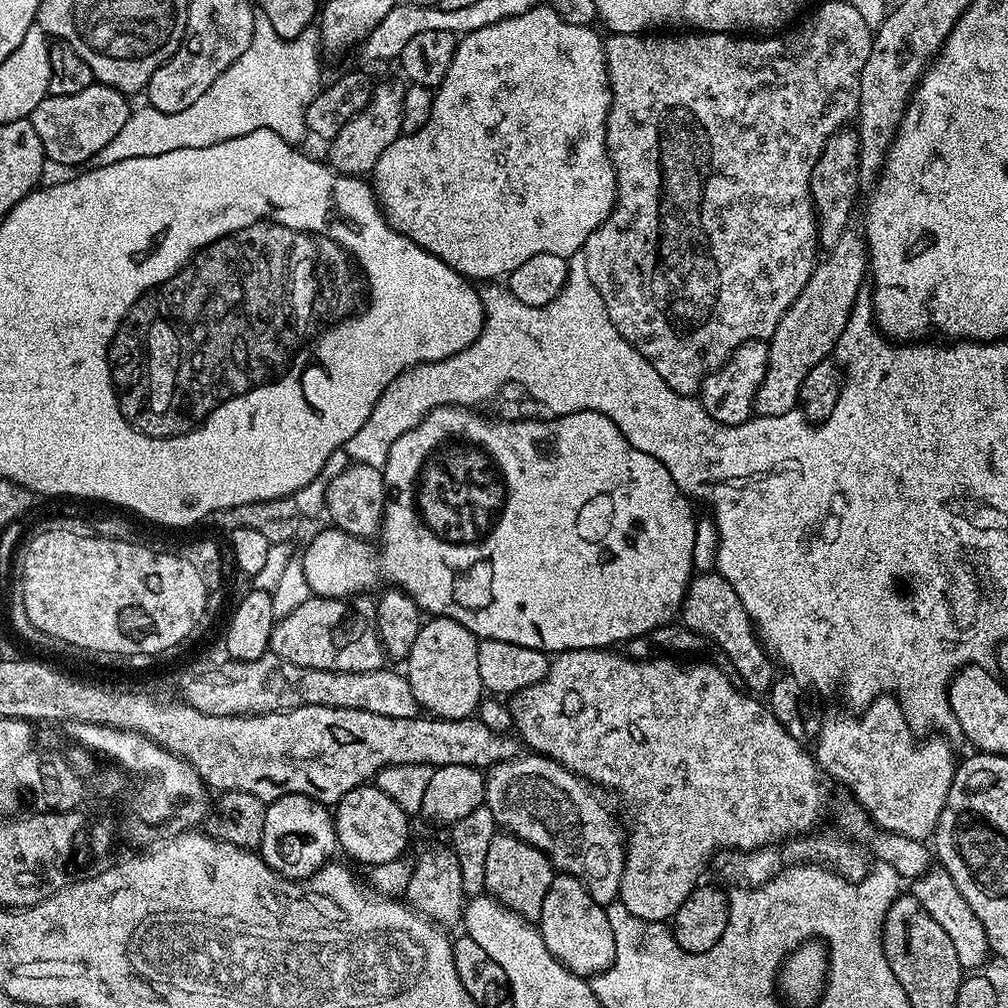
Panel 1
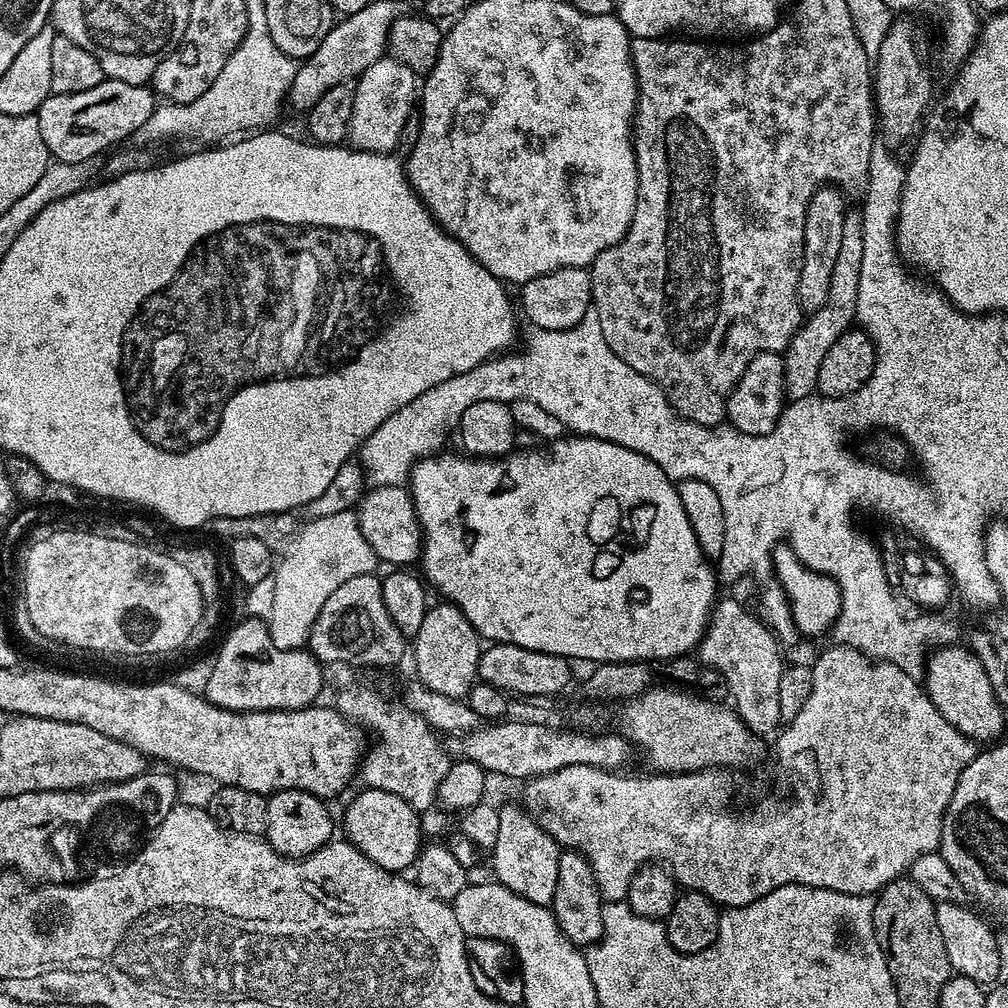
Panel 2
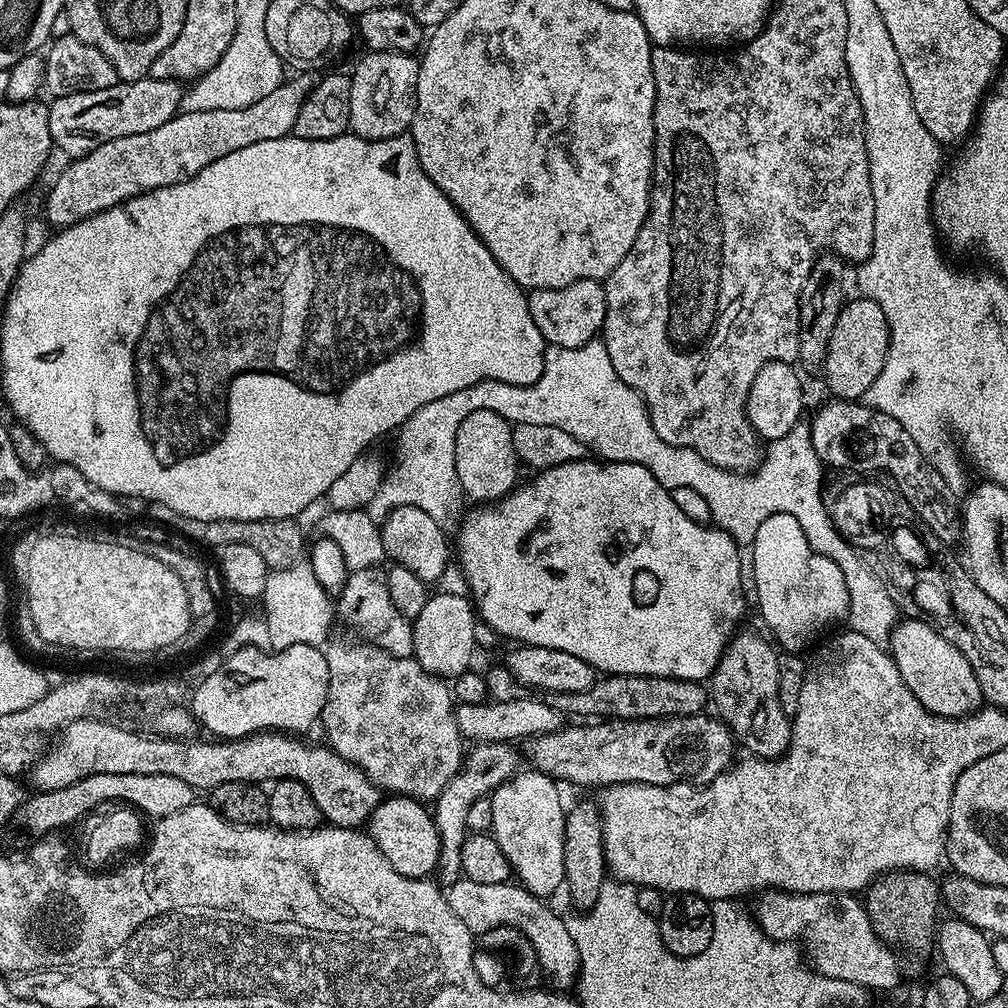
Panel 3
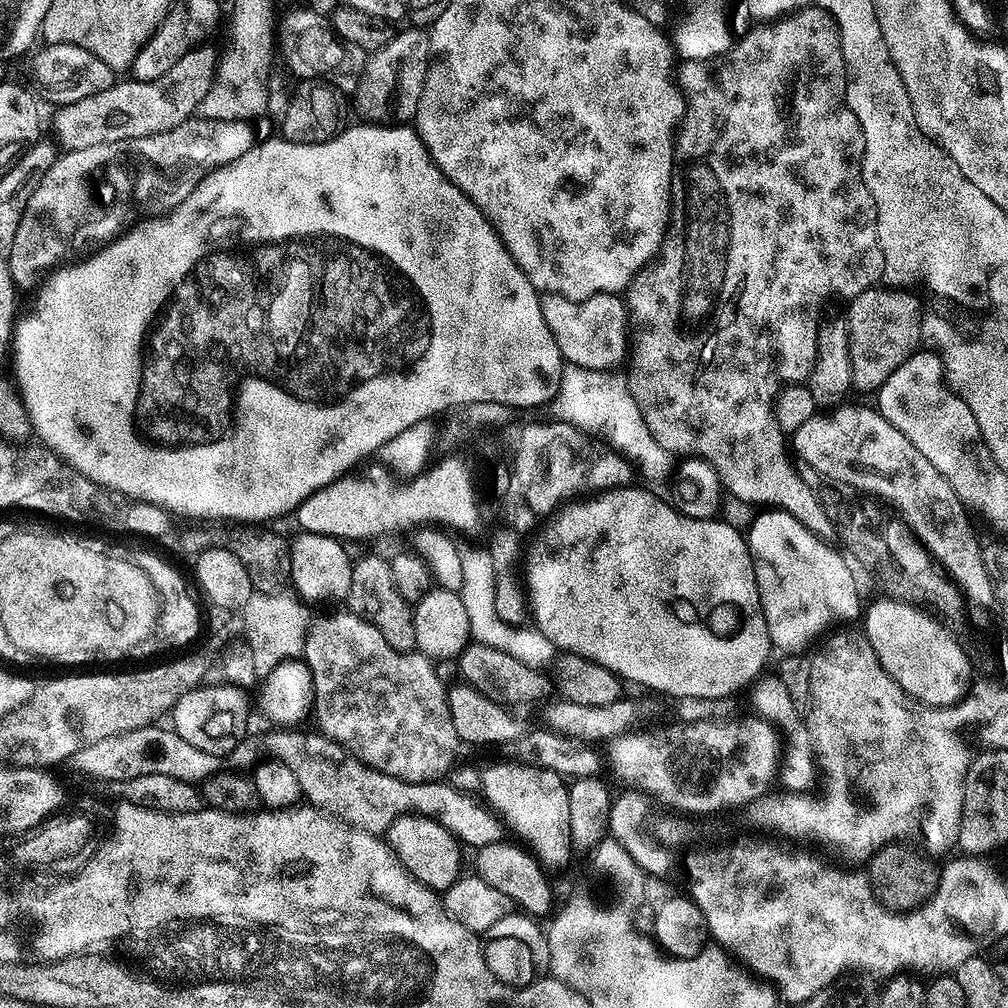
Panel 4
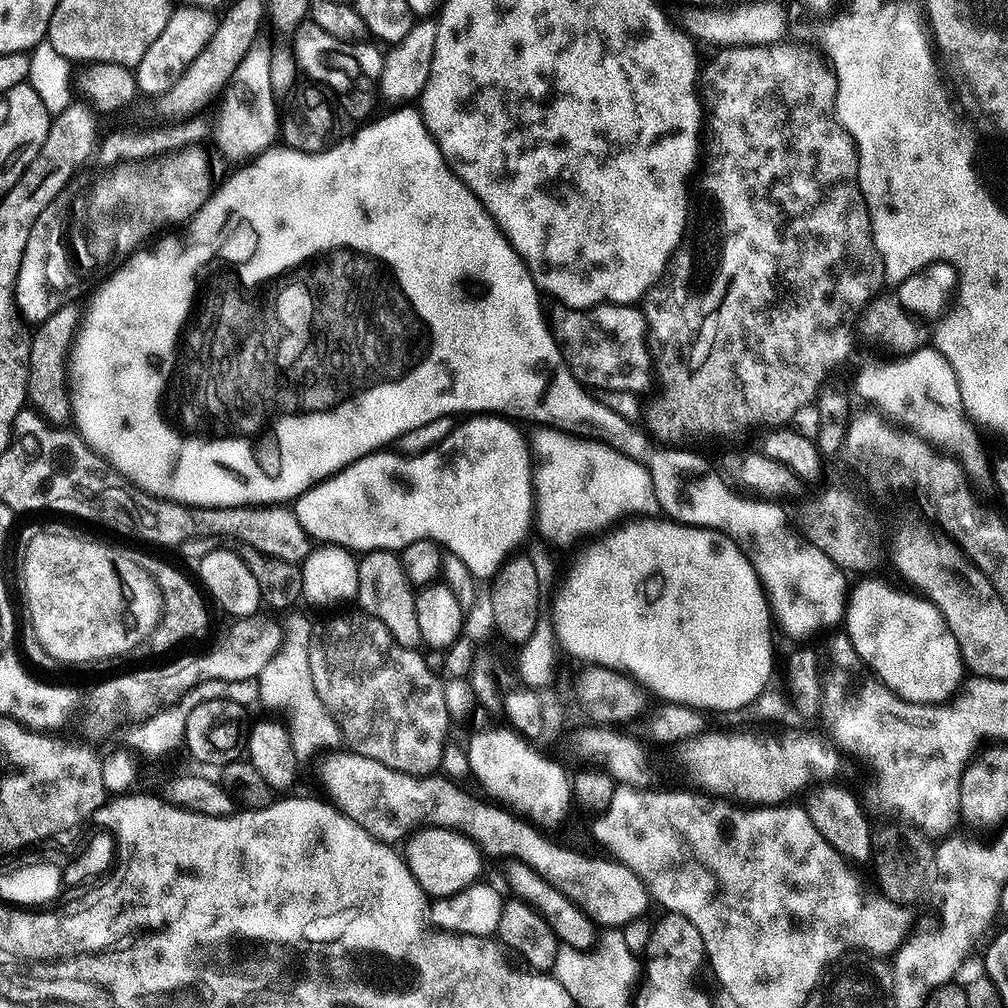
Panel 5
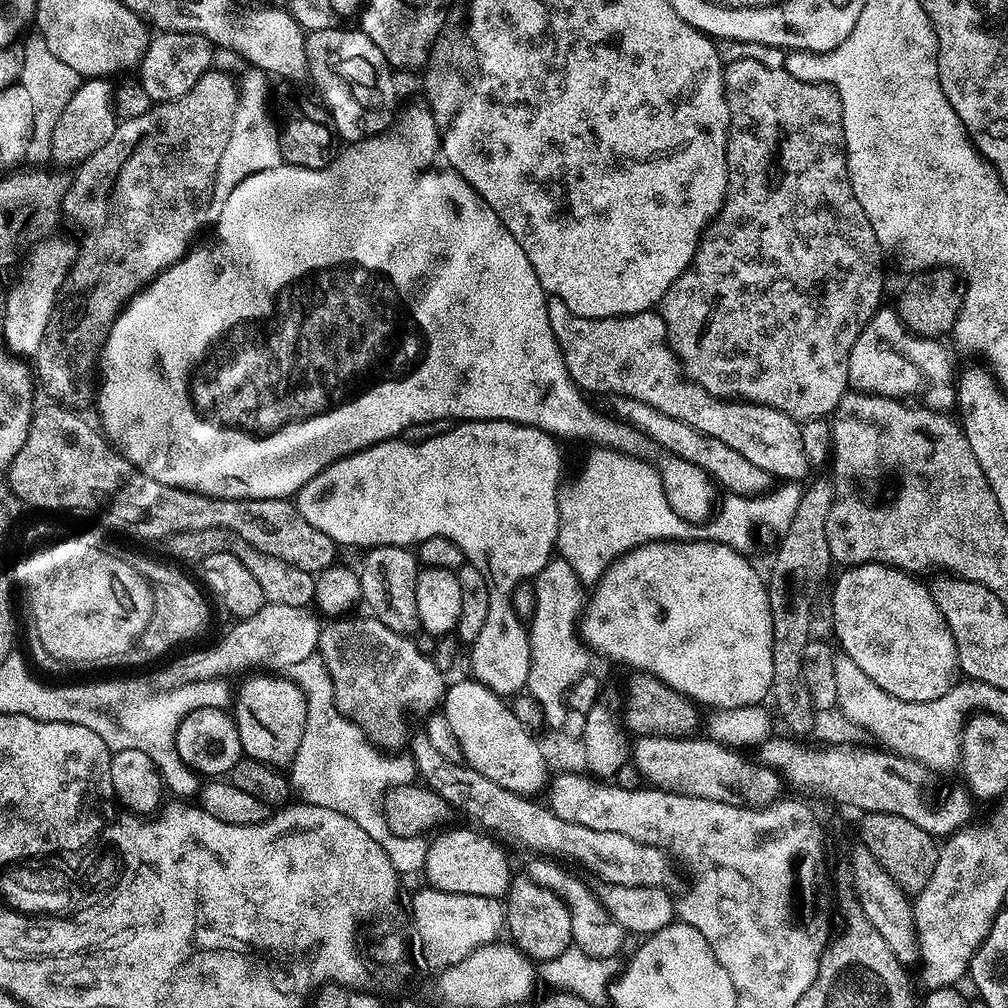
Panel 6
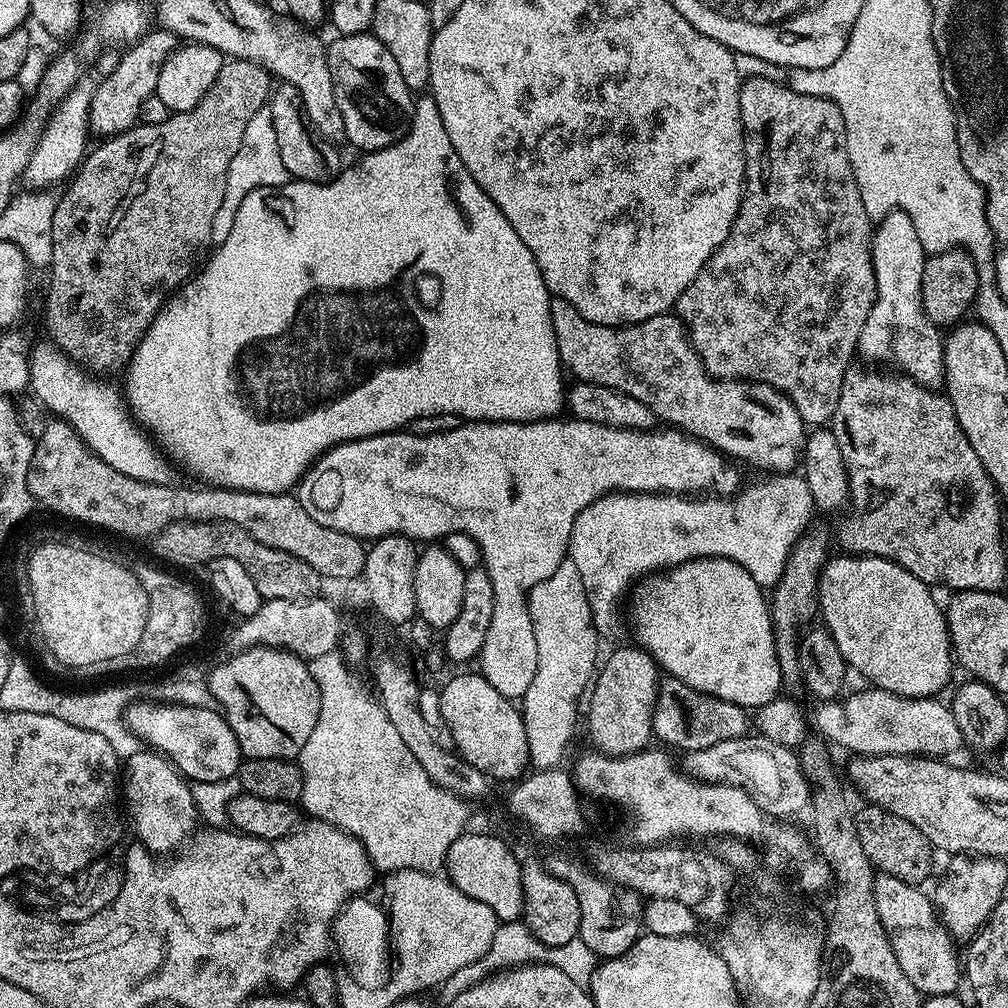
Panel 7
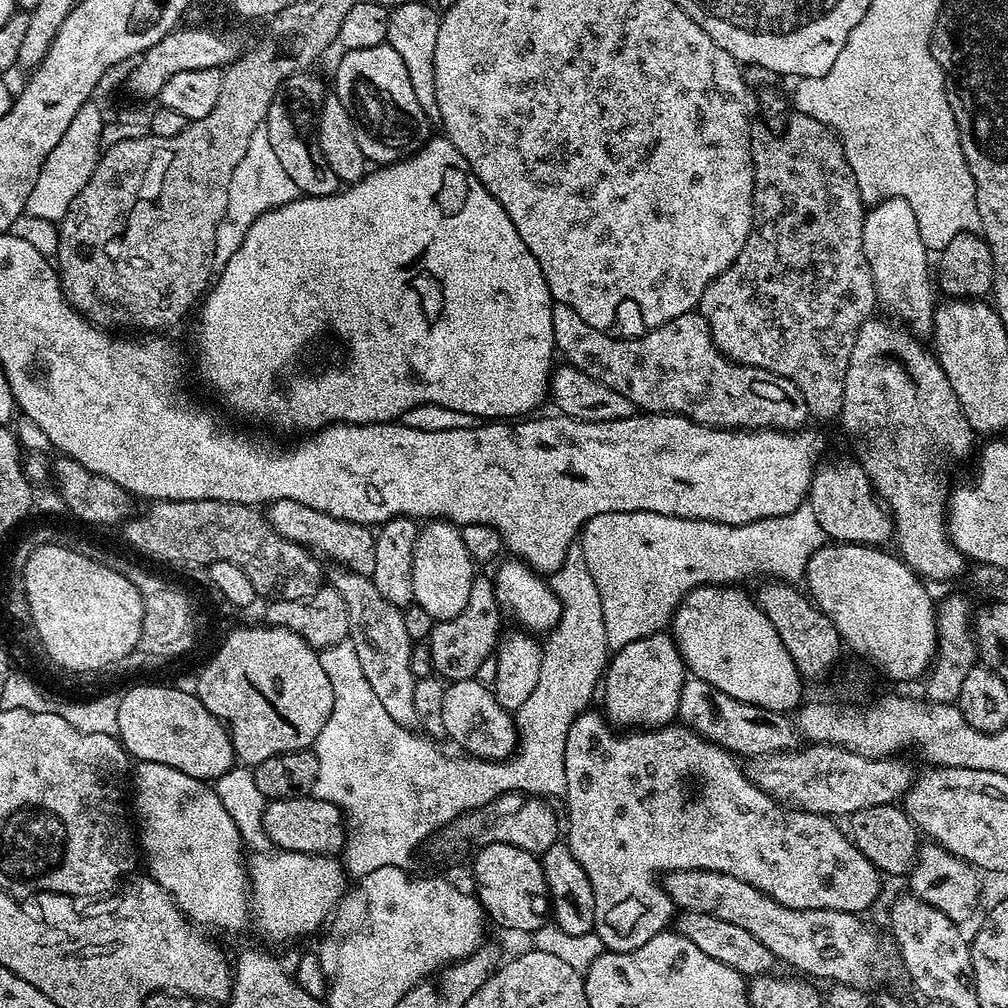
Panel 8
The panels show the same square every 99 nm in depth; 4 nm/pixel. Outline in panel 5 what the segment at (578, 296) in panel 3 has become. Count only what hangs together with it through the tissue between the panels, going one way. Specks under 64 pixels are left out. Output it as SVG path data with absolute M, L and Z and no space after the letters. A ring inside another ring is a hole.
M556 302L550 308L552 337L560 348L572 376L589 389L605 388L605 393L631 392L639 394L653 381L654 361L650 351L650 340L644 325L644 313L639 307L630 304L596 304L593 308L567 308Z

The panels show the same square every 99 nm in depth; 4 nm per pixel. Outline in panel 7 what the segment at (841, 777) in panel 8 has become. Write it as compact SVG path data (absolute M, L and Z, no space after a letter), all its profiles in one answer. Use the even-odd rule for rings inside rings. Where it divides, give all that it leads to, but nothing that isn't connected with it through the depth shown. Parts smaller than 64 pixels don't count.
M749 734L742 738L732 738L716 742L714 746L706 746L704 750L694 750L687 753L682 760L683 771L687 772L693 780L702 780L706 784L729 784L735 788L741 788L754 798L756 805L766 815L773 818L792 818L795 812L800 812L810 804L810 780L804 776L804 764L796 757L793 749L782 746L778 742L770 742L765 736Z

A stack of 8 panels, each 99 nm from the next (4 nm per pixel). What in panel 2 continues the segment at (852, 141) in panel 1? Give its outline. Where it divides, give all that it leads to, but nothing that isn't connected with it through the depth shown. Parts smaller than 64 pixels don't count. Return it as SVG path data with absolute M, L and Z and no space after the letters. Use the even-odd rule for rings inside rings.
M821 186L810 198L808 209L804 215L804 245L802 246L802 266L798 274L798 290L796 301L800 303L801 313L811 314L824 305L830 292L830 278L834 274L834 262L838 262L838 250L842 250L842 222L846 205L845 193L835 186Z

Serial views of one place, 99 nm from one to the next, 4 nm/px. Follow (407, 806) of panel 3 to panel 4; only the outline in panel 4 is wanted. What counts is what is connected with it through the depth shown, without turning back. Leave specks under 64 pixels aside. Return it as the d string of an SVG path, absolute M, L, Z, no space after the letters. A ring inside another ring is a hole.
M414 815L400 816L388 828L386 843L393 854L403 862L405 868L412 873L412 877L437 894L447 892L448 887L462 875L462 869L460 869L462 845L460 841L430 818Z

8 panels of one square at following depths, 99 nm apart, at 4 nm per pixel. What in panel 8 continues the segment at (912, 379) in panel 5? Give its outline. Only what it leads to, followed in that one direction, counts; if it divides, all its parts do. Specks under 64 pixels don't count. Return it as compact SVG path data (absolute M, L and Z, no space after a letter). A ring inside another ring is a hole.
M889 196L879 204L871 205L864 213L862 250L872 271L879 303L897 312L905 320L905 325L912 324L908 326L917 337L931 337L934 332L932 317L938 296L934 291L933 273L932 276L928 273L930 250L922 242L922 234L918 234L918 218L914 218L910 202Z

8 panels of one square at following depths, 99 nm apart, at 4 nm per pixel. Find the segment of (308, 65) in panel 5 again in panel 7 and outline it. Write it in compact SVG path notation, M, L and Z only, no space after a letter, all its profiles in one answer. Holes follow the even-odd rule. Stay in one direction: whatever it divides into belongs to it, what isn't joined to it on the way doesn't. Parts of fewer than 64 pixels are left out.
M371 34L363 36L335 37L336 41L327 45L330 78L334 82L334 98L342 110L344 119L344 136L354 147L360 148L361 153L377 152L391 144L397 144L407 134L412 126L411 115L414 111L414 93L402 82L402 74L390 50L378 42L378 38Z

